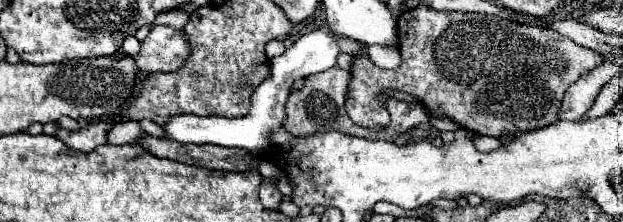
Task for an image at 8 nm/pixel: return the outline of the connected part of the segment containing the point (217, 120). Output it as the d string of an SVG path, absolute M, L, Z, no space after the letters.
M311 31L303 37L305 43L301 43L301 37L289 47L283 55L273 57L269 61L269 77L253 91L249 113L241 117L197 117L197 115L181 115L171 117L167 125L163 127L169 139L179 143L213 143L223 147L239 147L245 151L257 151L257 153L269 153L277 145L273 143L273 133L279 131L287 119L285 105L287 97L293 89L293 83L297 77L309 77L321 71L331 69L337 63L339 47L335 39L327 31Z

